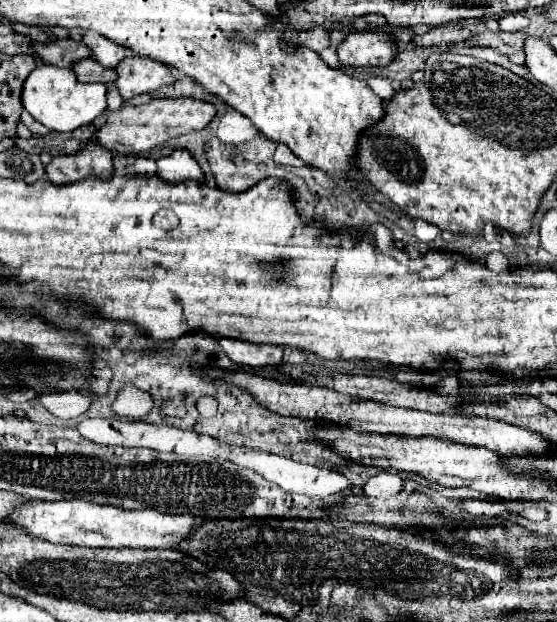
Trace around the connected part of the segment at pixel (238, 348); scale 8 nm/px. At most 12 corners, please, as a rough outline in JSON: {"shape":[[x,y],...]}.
{"shape":[[233,338],[219,344],[235,364],[275,366],[279,346],[249,344]]}

